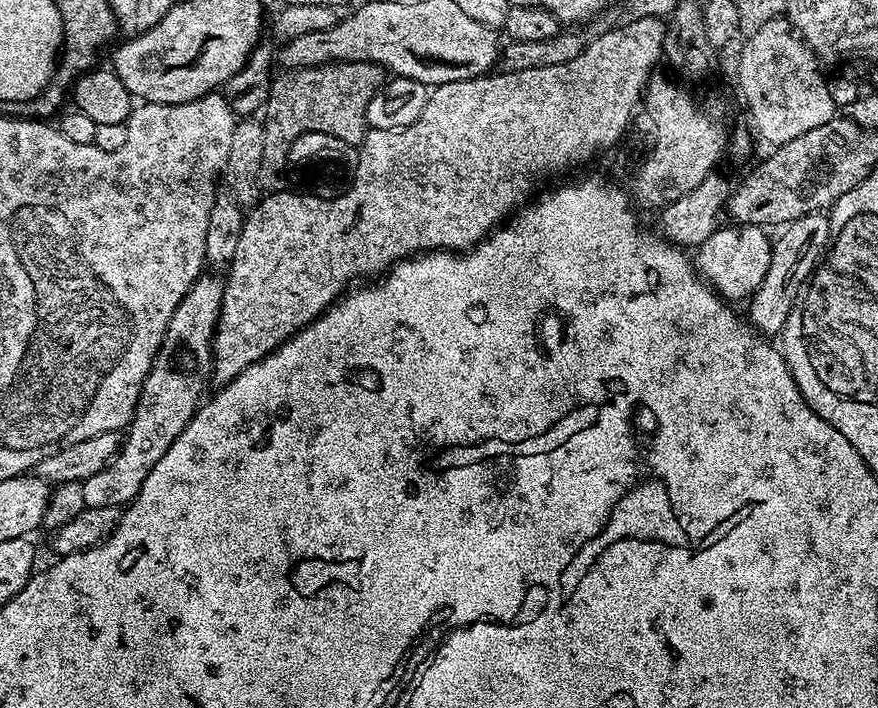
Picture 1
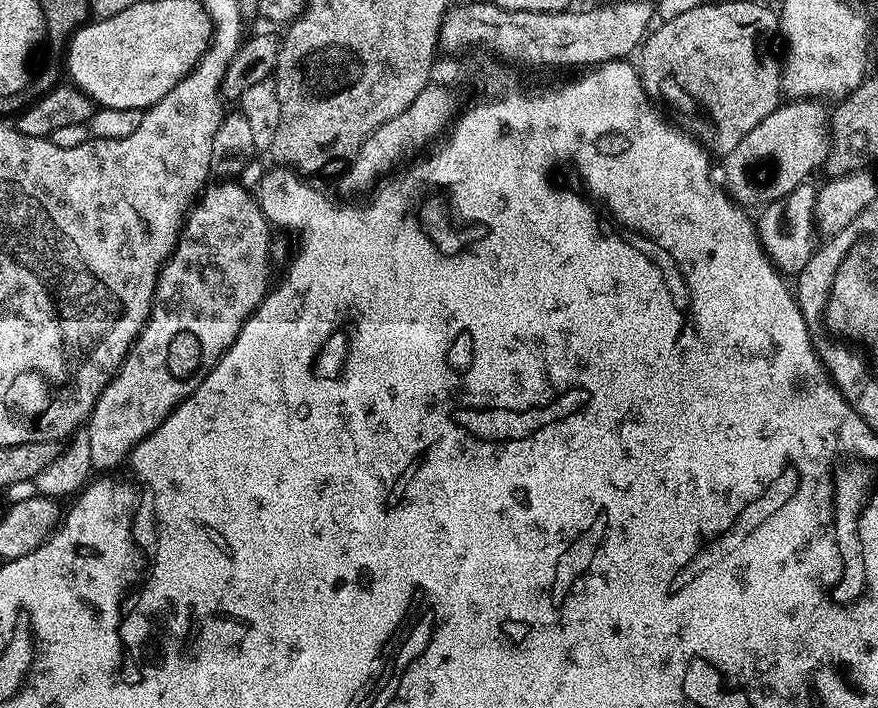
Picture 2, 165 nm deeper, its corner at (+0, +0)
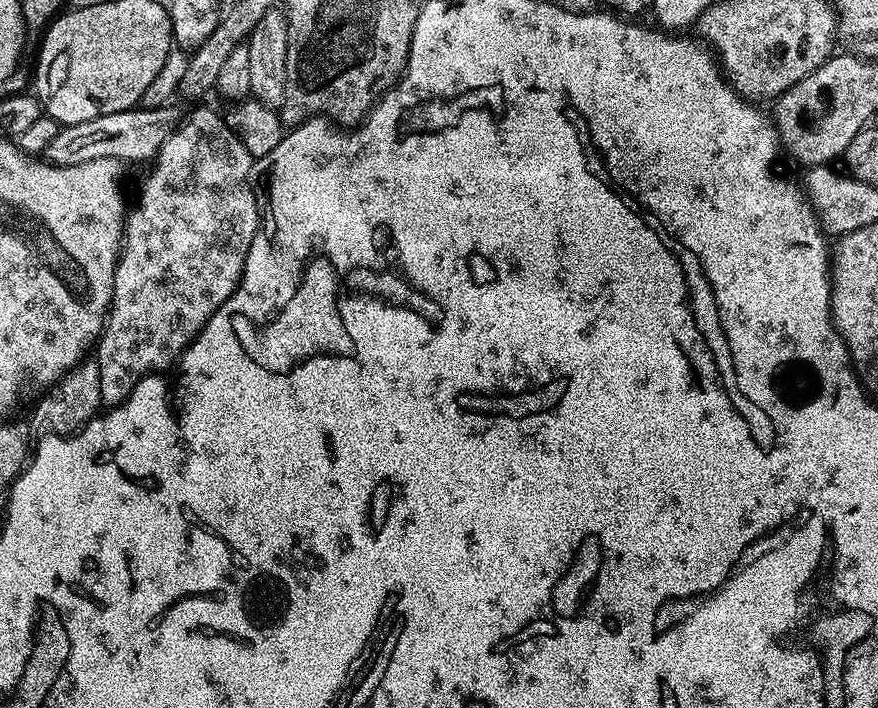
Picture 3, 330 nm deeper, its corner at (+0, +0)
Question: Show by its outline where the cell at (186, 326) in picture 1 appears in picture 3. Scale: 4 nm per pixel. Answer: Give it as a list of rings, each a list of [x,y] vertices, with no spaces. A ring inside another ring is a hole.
[[[204,106],[193,107],[196,109],[193,112],[189,111],[173,133],[162,142],[161,148],[157,150],[151,161],[152,169],[149,170],[148,177],[145,178],[144,185],[140,188],[140,197],[137,198],[136,204],[134,200],[124,218],[124,240],[120,243],[120,260],[114,270],[112,305],[108,308],[108,319],[104,322],[104,331],[100,333],[99,341],[94,348],[94,359],[100,371],[100,402],[104,406],[121,404],[143,376],[163,373],[179,361],[188,343],[198,335],[206,326],[209,318],[222,306],[222,302],[226,302],[226,298],[230,298],[230,294],[234,294],[234,290],[240,285],[246,254],[260,228],[262,208],[258,203],[257,189],[256,192],[252,189],[252,180],[248,177],[254,172],[254,158],[246,150],[246,146],[242,146],[239,136],[230,127],[225,117],[223,120],[214,109],[200,107]]]

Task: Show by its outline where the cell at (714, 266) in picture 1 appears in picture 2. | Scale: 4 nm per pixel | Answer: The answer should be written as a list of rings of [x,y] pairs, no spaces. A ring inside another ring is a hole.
[[[805,182],[795,188],[786,198],[775,200],[763,209],[764,217],[758,220],[760,245],[776,268],[776,271],[788,278],[795,278],[810,262],[812,253],[818,244],[816,230],[816,194],[817,189]]]

